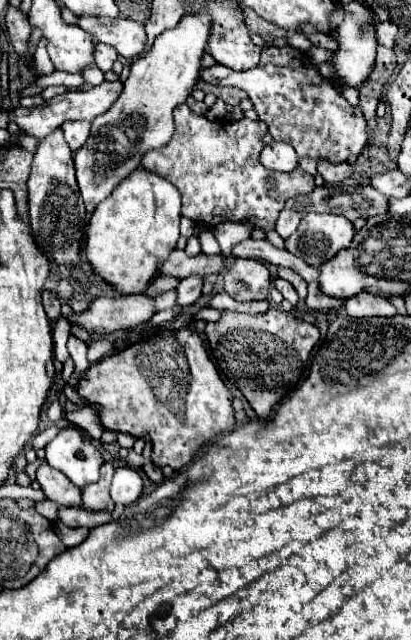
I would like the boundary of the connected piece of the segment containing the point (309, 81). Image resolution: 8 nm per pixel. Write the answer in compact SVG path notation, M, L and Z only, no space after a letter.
M266 47L258 67L248 71L234 71L216 63L200 73L202 79L214 85L242 87L258 113L258 119L268 125L276 141L290 143L298 157L324 159L330 163L350 163L368 147L366 119L358 107L352 107L342 93L326 81L310 57L294 47Z

